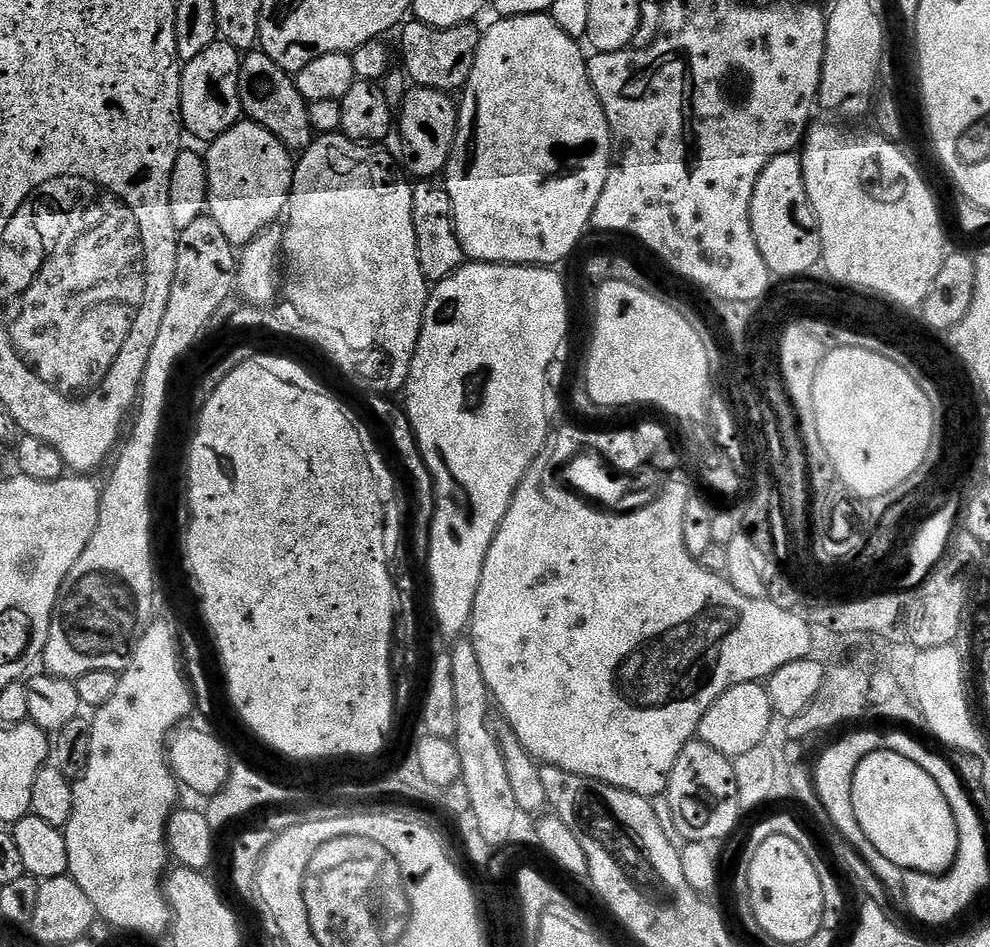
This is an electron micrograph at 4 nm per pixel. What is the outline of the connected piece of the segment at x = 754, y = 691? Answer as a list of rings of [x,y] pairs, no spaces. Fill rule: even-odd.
[[[763,683],[735,684],[706,714],[700,723],[698,739],[706,742],[706,746],[714,746],[718,754],[735,758],[746,754],[746,750],[754,750],[754,746],[765,743],[769,738],[768,731],[772,728],[774,713],[770,694]]]

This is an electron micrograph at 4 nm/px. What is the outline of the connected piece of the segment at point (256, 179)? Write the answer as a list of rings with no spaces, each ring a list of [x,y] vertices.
[[[242,118],[234,126],[230,126],[230,130],[226,130],[221,134],[218,139],[211,141],[207,145],[208,152],[206,151],[206,163],[208,165],[208,209],[207,215],[214,218],[214,222],[218,222],[218,227],[222,229],[222,234],[226,234],[226,242],[230,242],[233,248],[242,250],[247,244],[254,242],[262,233],[268,231],[277,223],[276,219],[285,215],[288,207],[288,196],[292,192],[292,169],[294,167],[293,153],[288,151],[278,138],[274,138],[274,134],[270,134],[270,130],[266,130],[262,126],[258,126],[254,121]]]

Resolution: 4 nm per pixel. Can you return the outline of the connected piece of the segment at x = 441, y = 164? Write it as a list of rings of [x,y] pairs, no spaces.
[[[419,86],[413,87],[411,91],[407,93],[404,97],[403,104],[400,105],[398,109],[398,136],[400,132],[400,140],[404,143],[404,152],[408,155],[408,168],[407,171],[411,173],[413,172],[414,175],[420,176],[416,178],[436,178],[436,175],[443,173],[445,169],[448,167],[448,155],[452,152],[452,144],[456,141],[456,126],[458,123],[458,108],[457,105],[454,103],[452,104],[453,97],[451,95],[439,92],[438,90],[434,90],[433,88],[422,88]]]

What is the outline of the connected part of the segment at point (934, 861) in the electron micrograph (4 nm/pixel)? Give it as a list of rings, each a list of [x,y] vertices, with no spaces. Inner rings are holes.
[[[892,752],[864,756],[853,776],[853,812],[868,843],[906,872],[943,874],[958,854],[958,826],[938,782],[918,766]]]

